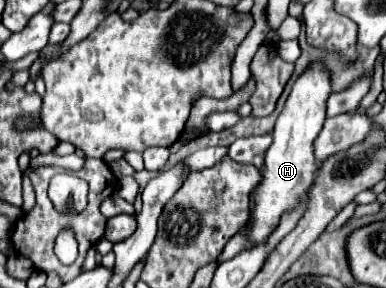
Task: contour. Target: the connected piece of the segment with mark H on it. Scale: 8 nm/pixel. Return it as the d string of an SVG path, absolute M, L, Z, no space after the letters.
M312 61L306 71L296 79L292 93L286 99L286 105L276 121L274 127L274 141L266 153L264 161L264 175L262 183L254 193L254 217L252 217L252 227L250 227L250 239L252 245L258 245L266 241L266 237L276 229L280 215L294 207L308 191L314 179L316 171L316 159L312 153L314 139L322 131L324 119L326 119L326 101L328 95L332 93L332 73L324 65L324 61Z

